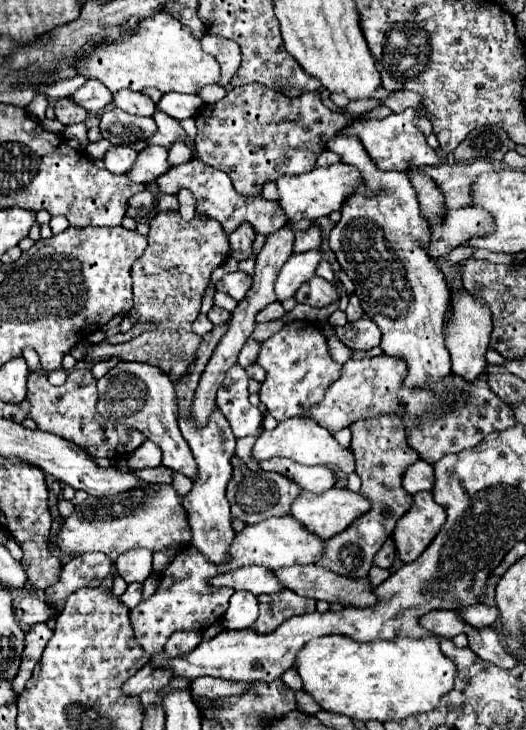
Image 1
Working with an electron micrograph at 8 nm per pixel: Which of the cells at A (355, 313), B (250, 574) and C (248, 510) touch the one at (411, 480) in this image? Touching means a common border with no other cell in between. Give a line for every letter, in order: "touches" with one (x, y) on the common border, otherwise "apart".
A: apart
B: apart
C: apart

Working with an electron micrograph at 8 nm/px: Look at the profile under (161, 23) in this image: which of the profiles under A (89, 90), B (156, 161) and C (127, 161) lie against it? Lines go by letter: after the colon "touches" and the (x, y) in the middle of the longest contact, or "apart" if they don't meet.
A: touches (103, 83)
B: apart
C: apart

